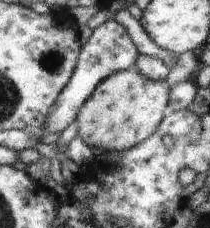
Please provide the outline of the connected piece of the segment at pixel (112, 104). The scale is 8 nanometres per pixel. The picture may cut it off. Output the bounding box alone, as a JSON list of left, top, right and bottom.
[76,69,169,152]

